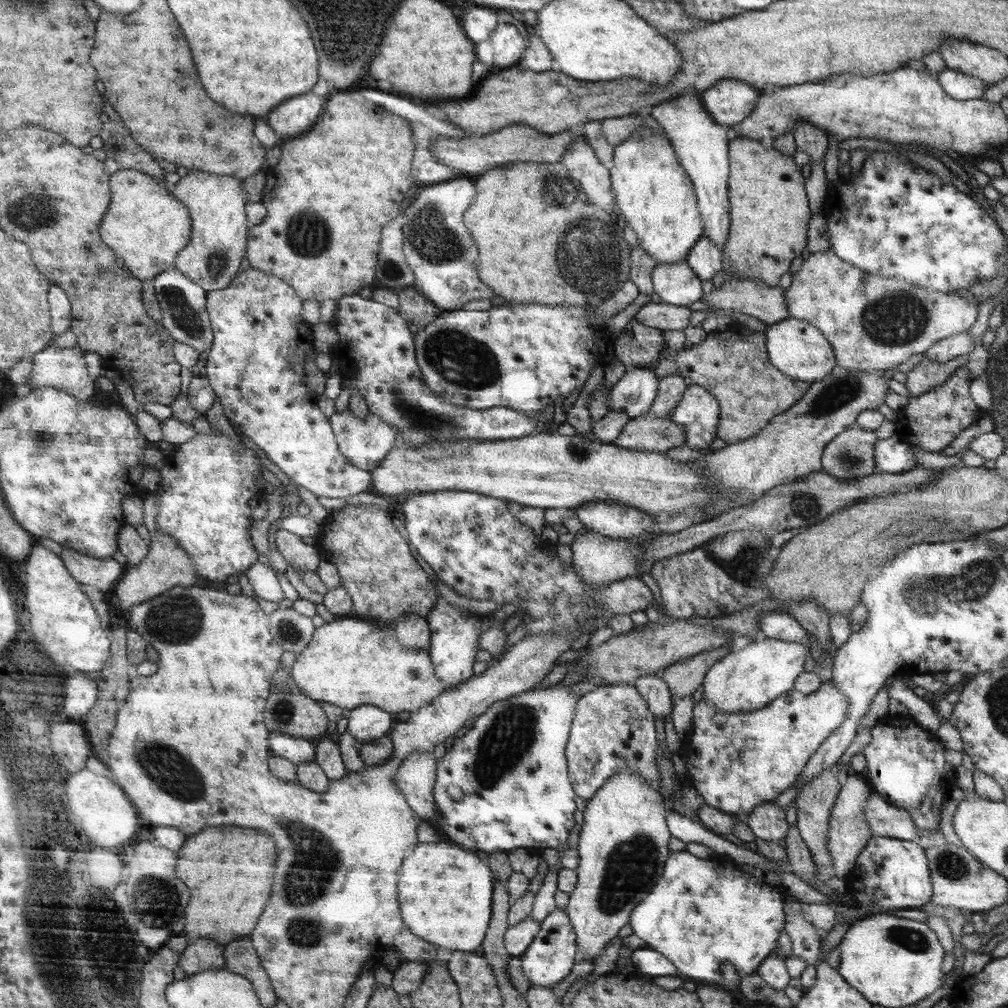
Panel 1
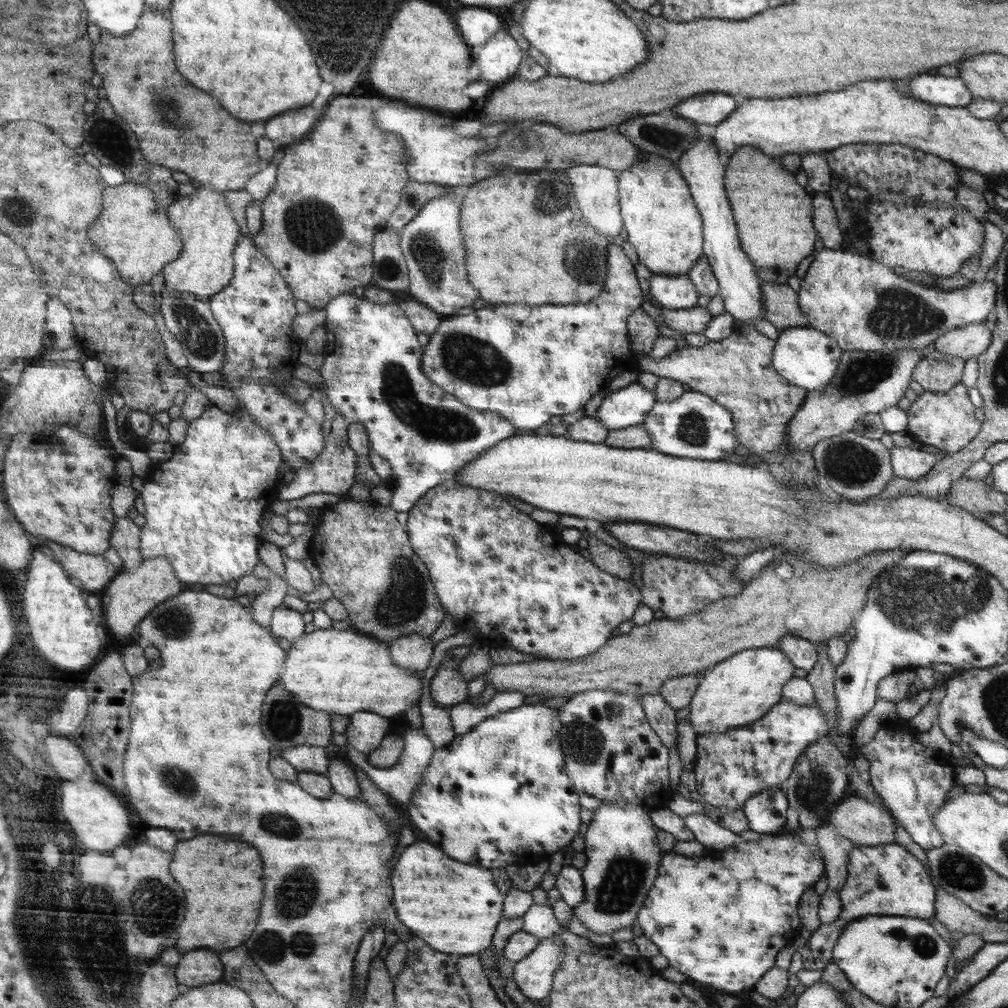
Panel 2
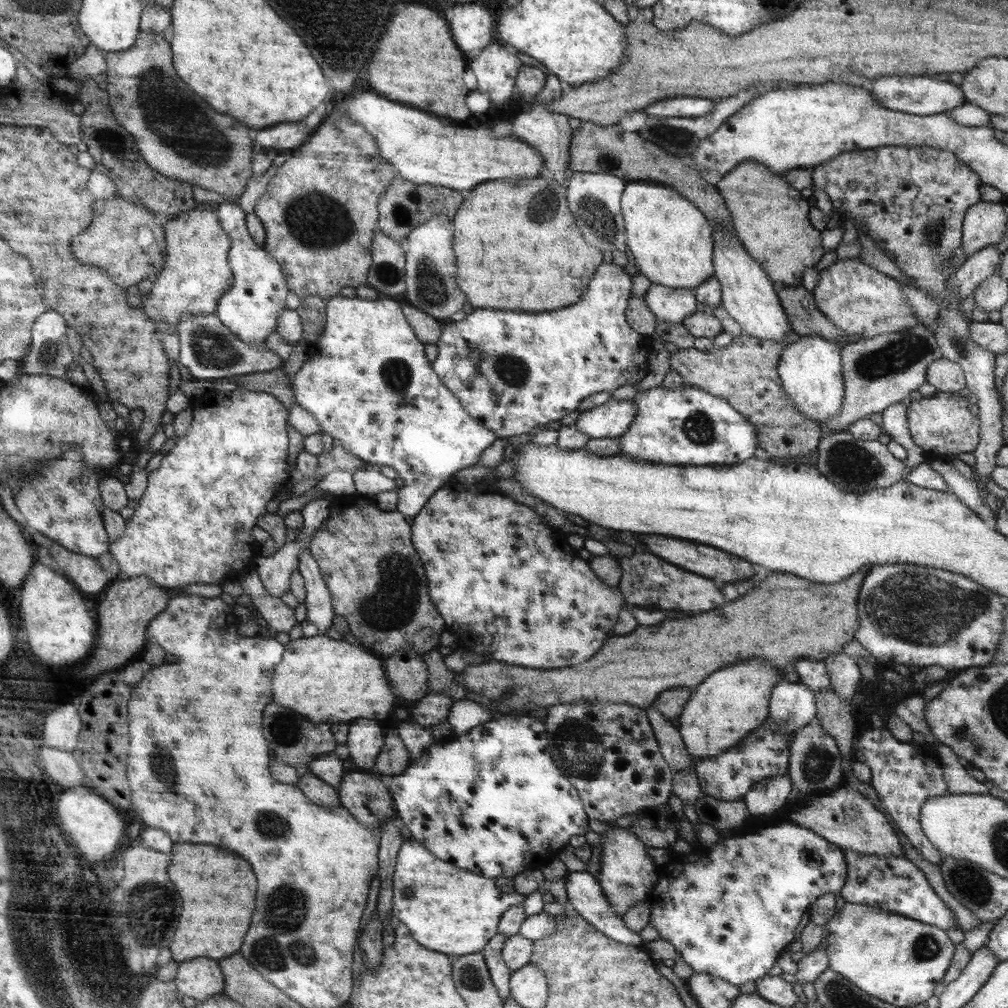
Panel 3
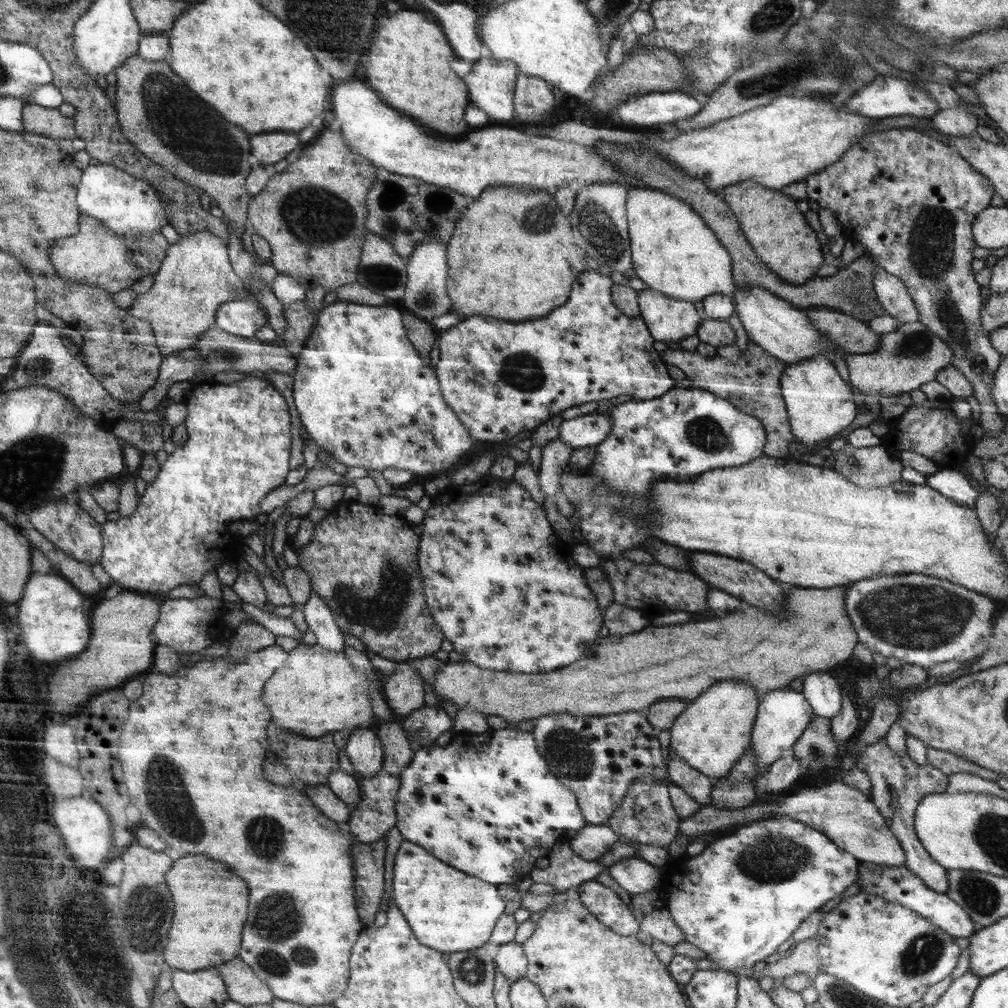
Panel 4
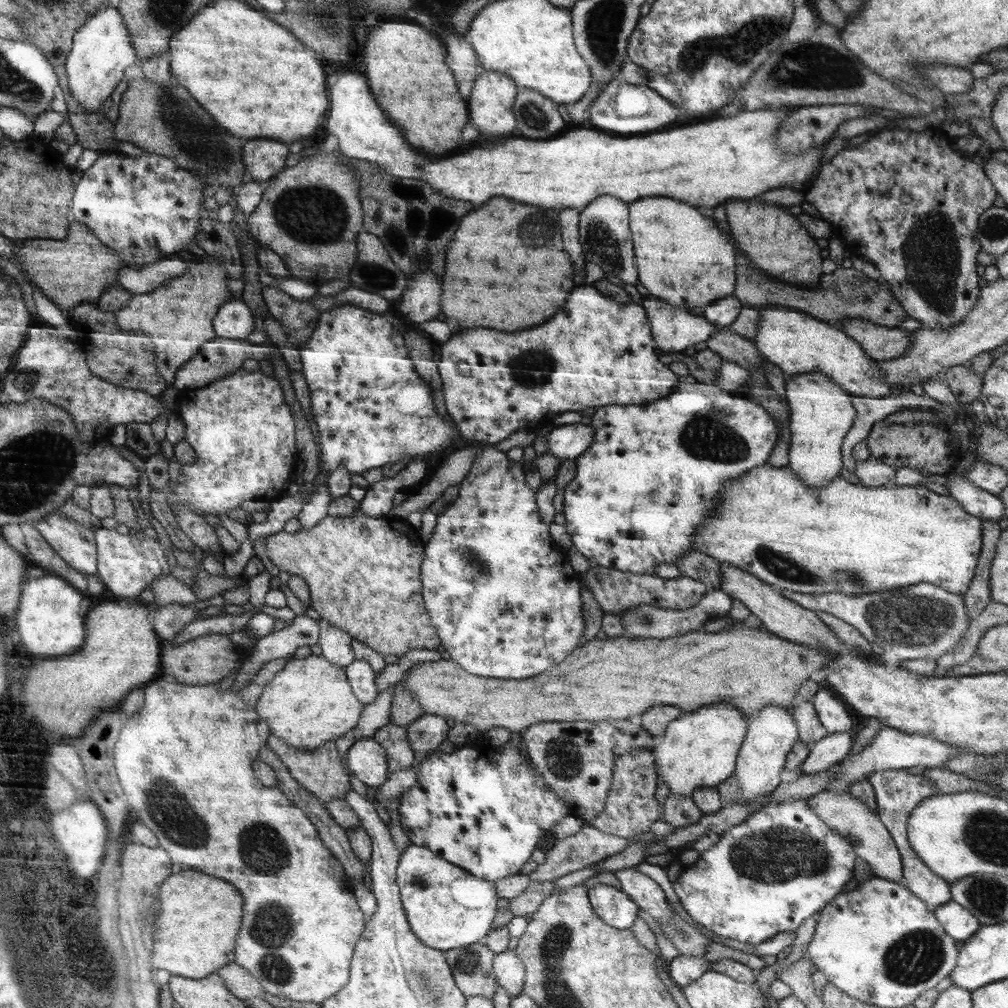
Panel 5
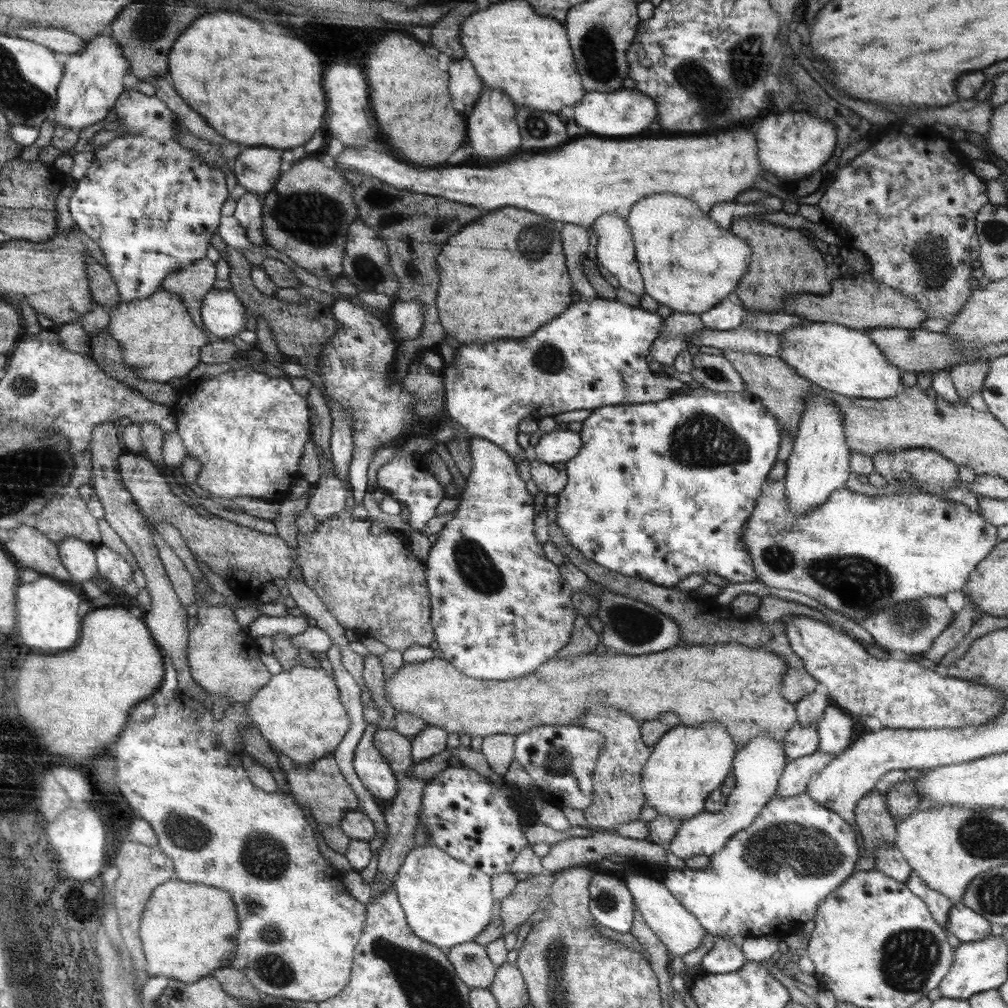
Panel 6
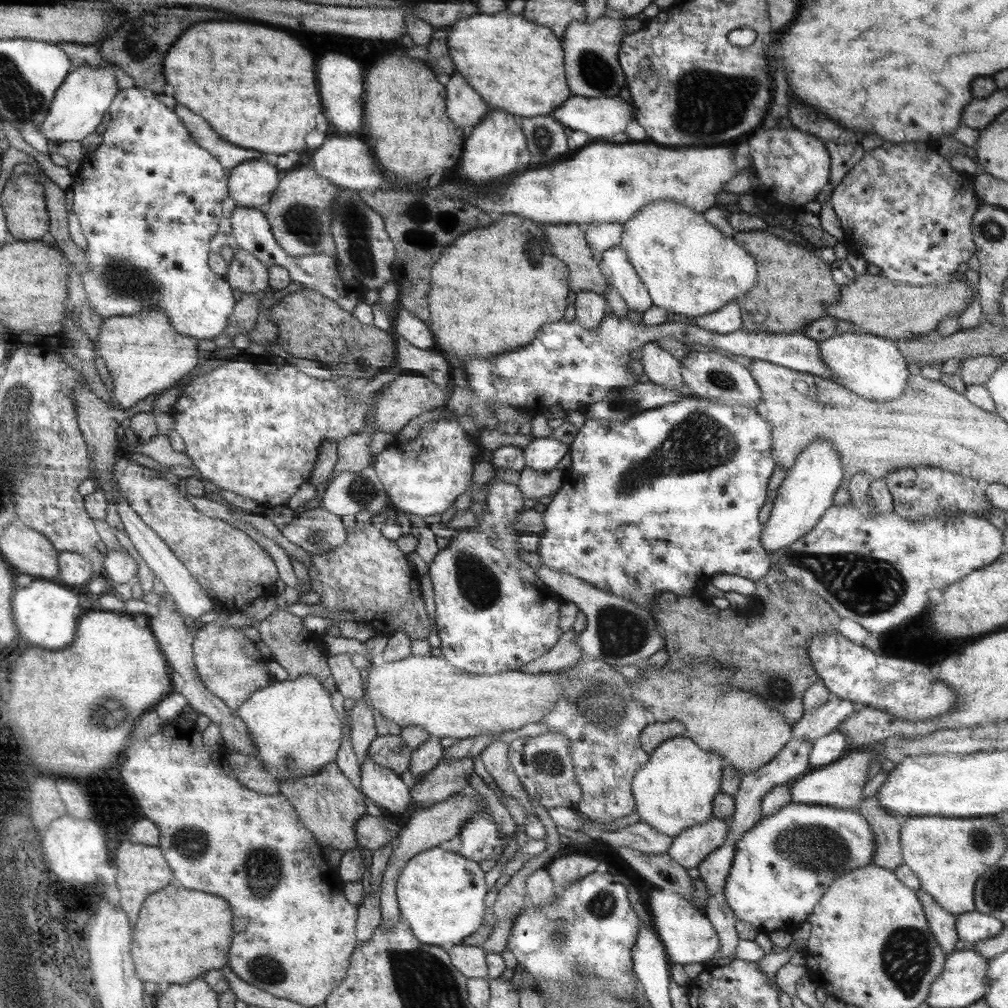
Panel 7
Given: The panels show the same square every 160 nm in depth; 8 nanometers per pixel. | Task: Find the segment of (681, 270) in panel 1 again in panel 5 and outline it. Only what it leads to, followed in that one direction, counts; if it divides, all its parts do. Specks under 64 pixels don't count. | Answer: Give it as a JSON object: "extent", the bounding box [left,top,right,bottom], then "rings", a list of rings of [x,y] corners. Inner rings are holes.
{"extent":[640,296,718,354],"rings":[[[654,296],[643,298],[640,309],[648,313],[658,350],[666,354],[683,353],[700,342],[706,342],[718,327],[706,317],[692,314],[690,309],[674,306]]]}

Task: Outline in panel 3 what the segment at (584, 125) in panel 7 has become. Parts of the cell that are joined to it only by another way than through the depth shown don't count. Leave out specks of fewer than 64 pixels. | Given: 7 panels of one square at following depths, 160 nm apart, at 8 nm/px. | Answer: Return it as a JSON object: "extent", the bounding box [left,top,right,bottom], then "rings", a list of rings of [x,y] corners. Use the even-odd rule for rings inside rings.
{"extent":[644,97,718,118],"rings":[[[702,97],[665,98],[644,109],[647,115],[655,117],[698,118],[713,111],[718,100]]]}

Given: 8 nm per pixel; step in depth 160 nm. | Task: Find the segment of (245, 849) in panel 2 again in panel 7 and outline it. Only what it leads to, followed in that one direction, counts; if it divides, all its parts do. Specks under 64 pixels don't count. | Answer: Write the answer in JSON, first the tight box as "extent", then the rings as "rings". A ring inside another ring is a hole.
{"extent":[130,883,236,985],"rings":[[[170,883],[158,893],[150,894],[141,908],[140,918],[134,926],[134,950],[130,954],[134,954],[134,964],[138,966],[138,978],[142,982],[186,985],[209,970],[220,970],[229,964],[229,949],[236,931],[233,929],[233,908],[225,899]]]}

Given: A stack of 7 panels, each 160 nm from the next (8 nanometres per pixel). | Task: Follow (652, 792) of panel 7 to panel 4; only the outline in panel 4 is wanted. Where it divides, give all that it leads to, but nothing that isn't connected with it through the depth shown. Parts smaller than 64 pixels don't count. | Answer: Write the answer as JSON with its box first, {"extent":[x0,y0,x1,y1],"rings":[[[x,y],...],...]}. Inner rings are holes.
{"extent":[670,680,760,781],"rings":[[[730,680],[706,689],[702,696],[688,701],[689,705],[671,726],[670,753],[678,755],[692,768],[716,781],[724,778],[752,745],[760,697],[757,690],[747,682]]]}

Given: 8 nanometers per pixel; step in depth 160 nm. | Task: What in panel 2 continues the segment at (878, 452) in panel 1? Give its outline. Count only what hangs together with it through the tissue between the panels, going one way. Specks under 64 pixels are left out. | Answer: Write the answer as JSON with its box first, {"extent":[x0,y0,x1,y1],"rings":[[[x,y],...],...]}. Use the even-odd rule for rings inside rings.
{"extent":[889,445,939,480],"rings":[[[894,445],[889,451],[894,476],[898,476],[898,478],[920,480],[939,461],[938,456],[925,452],[921,448]]]}

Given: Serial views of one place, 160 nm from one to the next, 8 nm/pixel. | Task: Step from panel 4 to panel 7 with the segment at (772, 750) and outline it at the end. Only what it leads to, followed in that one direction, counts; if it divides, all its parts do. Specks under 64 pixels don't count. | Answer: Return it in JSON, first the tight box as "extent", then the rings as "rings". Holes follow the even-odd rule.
{"extent":[668,817,730,869],"rings":[[[713,817],[710,822],[692,826],[690,830],[673,839],[668,856],[686,869],[697,868],[708,854],[726,843],[730,831],[729,820]]]}

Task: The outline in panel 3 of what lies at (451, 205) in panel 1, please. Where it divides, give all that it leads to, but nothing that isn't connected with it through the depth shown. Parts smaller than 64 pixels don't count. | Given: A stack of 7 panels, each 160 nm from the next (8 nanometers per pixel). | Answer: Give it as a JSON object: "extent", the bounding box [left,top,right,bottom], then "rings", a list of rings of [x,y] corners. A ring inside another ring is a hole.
{"extent":[402,213,466,322],"rings":[[[440,213],[414,229],[402,243],[406,254],[406,300],[443,322],[449,322],[452,314],[460,312],[466,304],[466,294],[458,288],[456,282],[456,254],[452,250],[452,236],[452,222],[448,216]]]}

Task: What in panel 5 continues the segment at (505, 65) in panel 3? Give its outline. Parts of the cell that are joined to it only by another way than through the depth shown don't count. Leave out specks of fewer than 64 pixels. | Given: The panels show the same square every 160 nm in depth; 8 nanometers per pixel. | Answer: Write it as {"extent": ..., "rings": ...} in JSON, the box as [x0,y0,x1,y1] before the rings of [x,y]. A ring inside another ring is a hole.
{"extent":[470,70,518,140],"rings":[[[481,70],[482,74],[476,78],[474,88],[470,92],[470,120],[480,128],[482,136],[488,140],[515,136],[517,131],[517,117],[513,106],[518,94],[517,83],[508,74],[503,72]]]}

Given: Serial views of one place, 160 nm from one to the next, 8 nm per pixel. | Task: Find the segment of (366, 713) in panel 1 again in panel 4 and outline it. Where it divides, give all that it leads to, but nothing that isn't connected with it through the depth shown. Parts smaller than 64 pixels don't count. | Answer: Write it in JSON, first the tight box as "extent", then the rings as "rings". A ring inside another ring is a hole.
{"extent":[344,727,382,777],"rings":[[[365,727],[354,729],[344,750],[356,772],[360,772],[363,777],[373,777],[381,772],[382,743],[371,729]]]}

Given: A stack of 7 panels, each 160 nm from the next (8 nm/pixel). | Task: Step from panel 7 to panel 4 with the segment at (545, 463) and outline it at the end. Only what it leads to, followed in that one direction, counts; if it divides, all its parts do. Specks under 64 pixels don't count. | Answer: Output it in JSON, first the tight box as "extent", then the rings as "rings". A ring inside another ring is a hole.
{"extent":[558,411,613,450],"rings":[[[594,411],[578,418],[563,420],[558,437],[562,437],[573,450],[584,449],[600,445],[609,437],[612,430],[613,423],[610,422],[608,413],[598,414]]]}

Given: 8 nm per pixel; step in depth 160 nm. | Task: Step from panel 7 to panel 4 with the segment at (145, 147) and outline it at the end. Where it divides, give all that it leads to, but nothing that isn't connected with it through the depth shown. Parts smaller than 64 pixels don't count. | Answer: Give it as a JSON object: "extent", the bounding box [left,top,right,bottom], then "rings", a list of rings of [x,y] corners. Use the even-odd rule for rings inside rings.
{"extent":[77,163,268,338],"rings":[[[100,163],[85,168],[81,185],[77,186],[77,205],[81,206],[83,215],[93,216],[116,234],[133,239],[160,233],[161,226],[170,222],[165,198],[157,195],[157,186],[110,164]],[[254,293],[250,298],[228,301],[217,310],[217,326],[230,334],[252,338],[267,324],[268,316]]]}

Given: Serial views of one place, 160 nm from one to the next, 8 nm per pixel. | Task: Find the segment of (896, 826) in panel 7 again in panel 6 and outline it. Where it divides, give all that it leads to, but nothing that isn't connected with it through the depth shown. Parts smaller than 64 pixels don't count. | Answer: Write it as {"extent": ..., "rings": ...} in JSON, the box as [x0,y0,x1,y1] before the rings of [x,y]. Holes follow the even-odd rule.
{"extent":[854,788,898,872],"rings":[[[876,788],[858,800],[854,814],[865,845],[864,853],[856,864],[855,872],[875,870],[874,854],[880,845],[894,844],[896,846],[898,822],[888,812],[884,794]]]}

